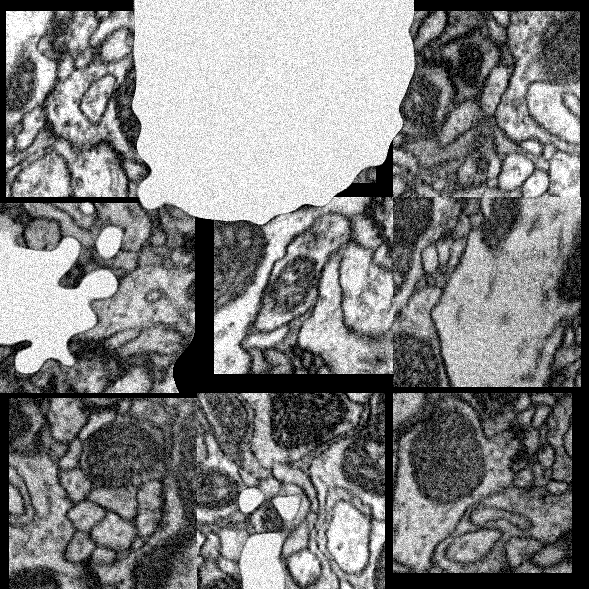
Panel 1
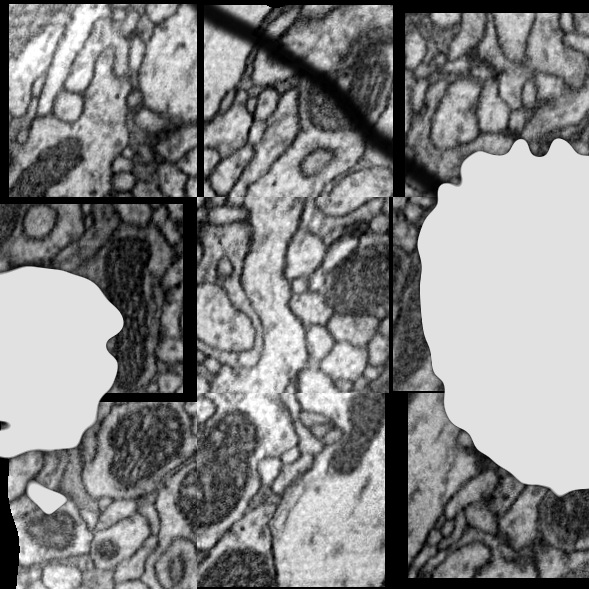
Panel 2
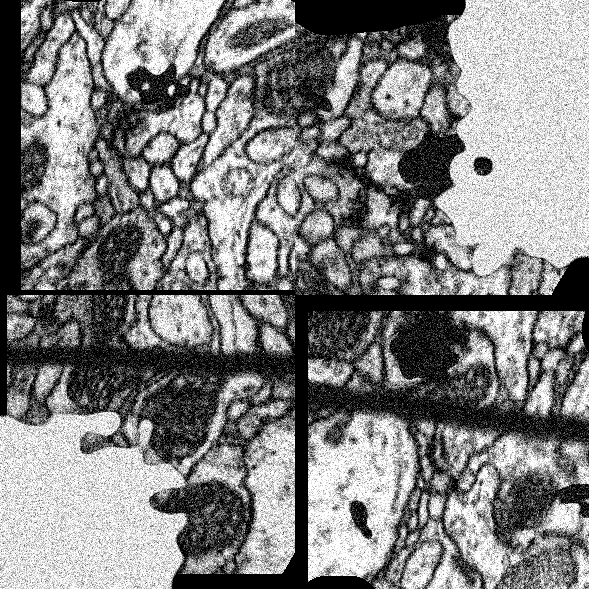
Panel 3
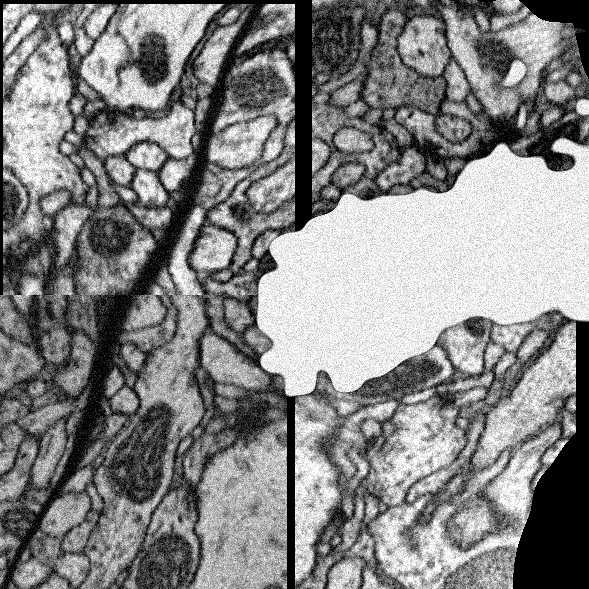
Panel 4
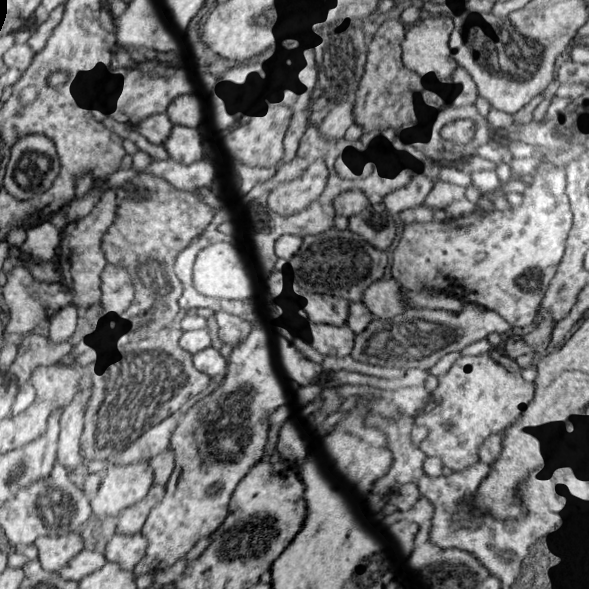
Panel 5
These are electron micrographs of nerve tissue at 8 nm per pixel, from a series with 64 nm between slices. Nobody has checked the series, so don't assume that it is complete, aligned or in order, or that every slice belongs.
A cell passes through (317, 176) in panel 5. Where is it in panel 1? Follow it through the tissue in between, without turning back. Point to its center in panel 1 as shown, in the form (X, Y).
(467, 549)

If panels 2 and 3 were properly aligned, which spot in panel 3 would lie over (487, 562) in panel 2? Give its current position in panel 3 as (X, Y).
(448, 563)

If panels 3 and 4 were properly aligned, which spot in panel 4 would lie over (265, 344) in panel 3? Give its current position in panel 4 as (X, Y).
(220, 313)

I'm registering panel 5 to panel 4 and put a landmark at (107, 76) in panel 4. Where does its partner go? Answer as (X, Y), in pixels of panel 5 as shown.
(148, 31)

